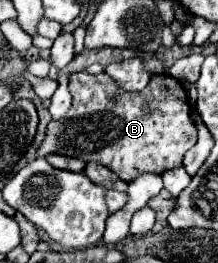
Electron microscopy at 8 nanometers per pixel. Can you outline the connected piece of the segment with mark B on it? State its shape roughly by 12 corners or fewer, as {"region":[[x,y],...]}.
{"region":[[73,73],[73,105],[37,157],[97,161],[123,181],[195,145],[183,85],[139,93]]}

